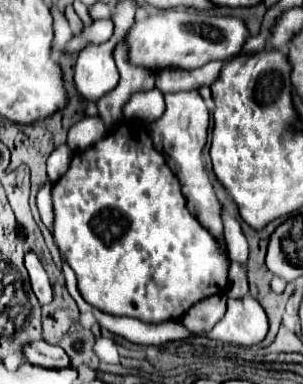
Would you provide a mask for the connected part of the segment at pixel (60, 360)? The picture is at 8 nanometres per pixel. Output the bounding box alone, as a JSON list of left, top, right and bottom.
[26,342,72,368]

